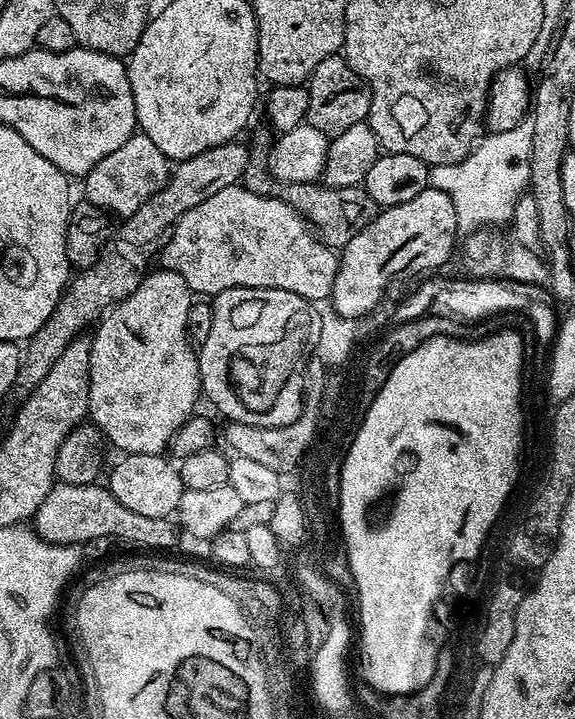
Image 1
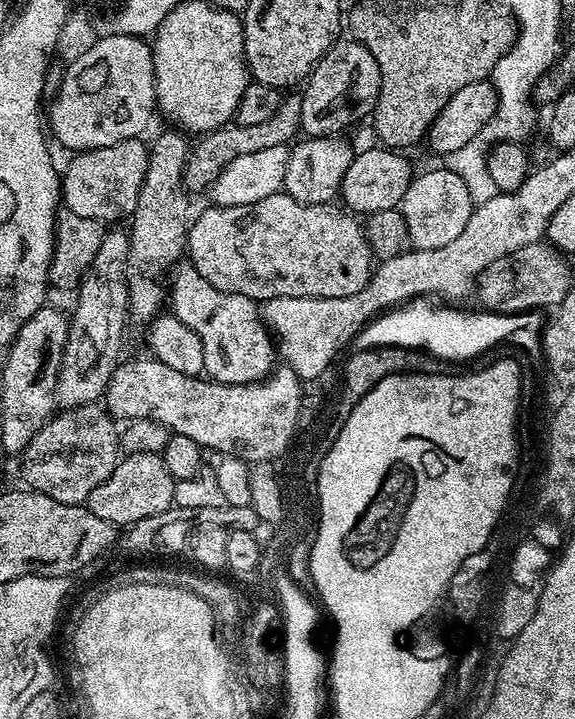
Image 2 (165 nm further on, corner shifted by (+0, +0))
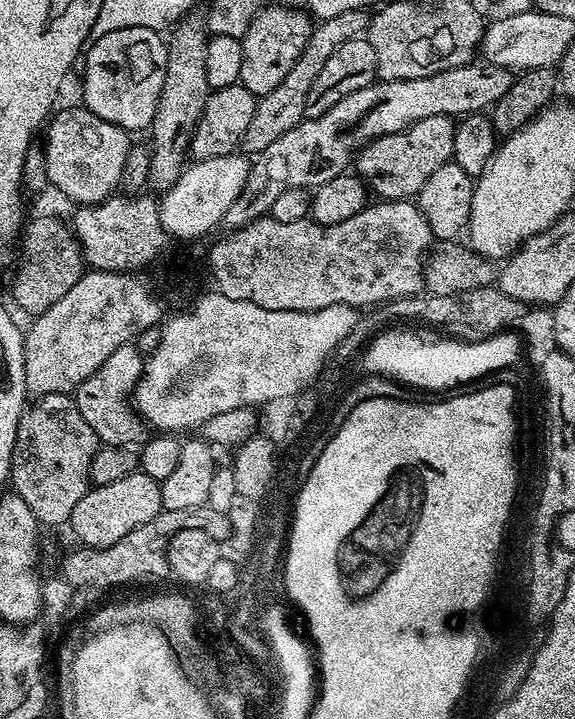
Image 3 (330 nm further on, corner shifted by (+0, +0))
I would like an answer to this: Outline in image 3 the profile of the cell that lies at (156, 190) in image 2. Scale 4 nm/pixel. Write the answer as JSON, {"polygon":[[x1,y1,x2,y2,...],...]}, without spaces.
{"polygon":[[189,15,171,29,172,37,167,37,166,78,162,82,162,94,158,98,158,110,152,119,150,135,150,170,148,184,163,194,172,188,186,167,192,146,192,131,196,129,198,118,208,101,209,87,206,78,206,50,210,33,205,21]]}

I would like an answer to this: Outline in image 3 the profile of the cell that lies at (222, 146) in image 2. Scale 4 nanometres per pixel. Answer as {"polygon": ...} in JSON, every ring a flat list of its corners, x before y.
{"polygon":[[360,8,321,19,313,27,298,62,294,62,294,70,290,70,290,74,286,74,286,78,282,78,282,82,278,82,278,86,274,86,274,90,270,90,270,94,259,97,256,113,250,121,250,127,246,129,242,141,245,153,259,154,264,152,266,146,278,142,278,138,282,138,282,134,286,134,286,130,298,126,300,121,305,119,306,94,310,94,310,86,314,86,314,78,318,78,322,66,326,66,330,54,334,54,334,50,338,50,338,46,342,46,342,42,355,40,367,33,369,19,369,13]]}

